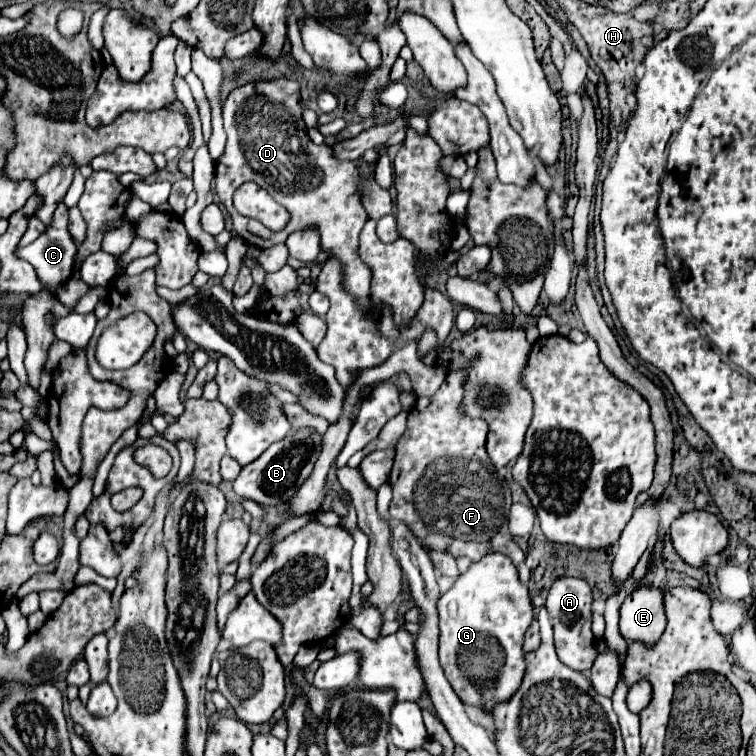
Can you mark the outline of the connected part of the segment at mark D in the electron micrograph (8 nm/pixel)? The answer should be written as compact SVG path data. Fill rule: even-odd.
M290 78L250 82L234 88L228 94L222 106L228 140L222 158L216 162L216 194L226 206L238 236L258 248L270 248L284 242L292 232L316 226L320 232L320 250L342 262L342 280L346 292L368 312L372 310L372 274L358 254L358 234L366 224L368 214L360 196L356 194L360 192L360 180L370 180L374 176L374 164L368 164L364 158L338 160L334 158L334 150L330 146L314 144L306 134L298 98L300 86ZM248 180L254 180L258 186L270 192L276 202L290 210L292 220L284 230L272 232L264 228L262 222L236 212L232 206L232 194Z

